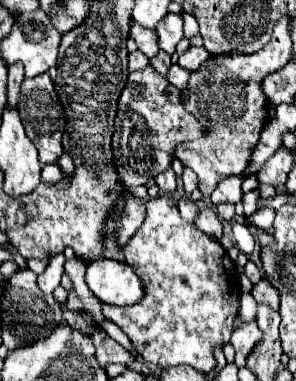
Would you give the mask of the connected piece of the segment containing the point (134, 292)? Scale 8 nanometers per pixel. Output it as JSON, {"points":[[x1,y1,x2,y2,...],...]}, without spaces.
{"points":[[95,259,87,265,85,283,93,297,107,305,133,305,143,297,143,285,127,263]]}

